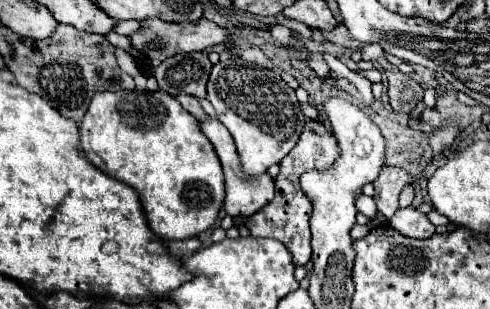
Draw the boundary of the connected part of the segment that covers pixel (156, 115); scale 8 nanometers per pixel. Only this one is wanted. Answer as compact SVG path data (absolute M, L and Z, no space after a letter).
M159 90L97 92L91 98L85 118L79 126L79 134L81 148L91 164L95 164L103 174L137 190L147 224L159 238L185 240L215 224L225 198L221 164L211 142L201 134L199 122L187 110L183 110L173 96Z

